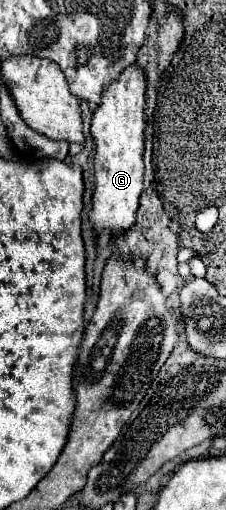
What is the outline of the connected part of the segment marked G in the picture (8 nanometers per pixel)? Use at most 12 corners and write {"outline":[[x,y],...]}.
{"outline":[[134,61],[104,87],[90,221],[120,235],[144,175],[146,73]]}

